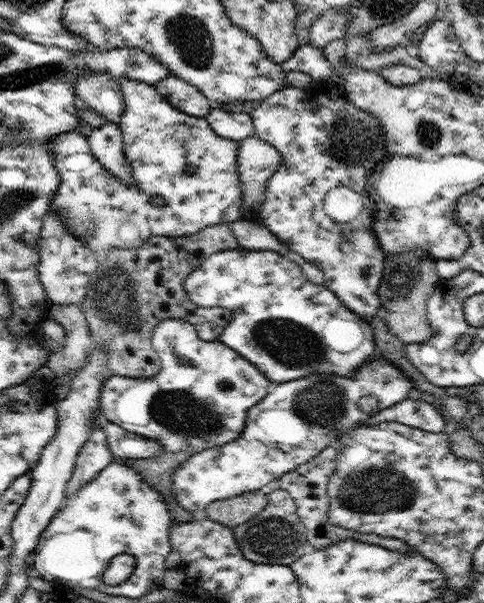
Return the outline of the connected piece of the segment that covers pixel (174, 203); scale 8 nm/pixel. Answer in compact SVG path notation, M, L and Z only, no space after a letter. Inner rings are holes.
M122 78L119 84L126 102L119 124L124 142L123 151L133 171L135 184L127 185L91 160L86 149L84 128L63 132L53 138L53 162L61 178L61 185L52 201L53 213L66 222L68 231L86 242L91 250L104 254L110 248L137 248L153 235L191 236L206 226L230 224L243 219L243 191L237 160L239 142L215 134L206 117L189 116L171 106L154 85L128 78ZM151 196L161 196L165 204L153 206Z

